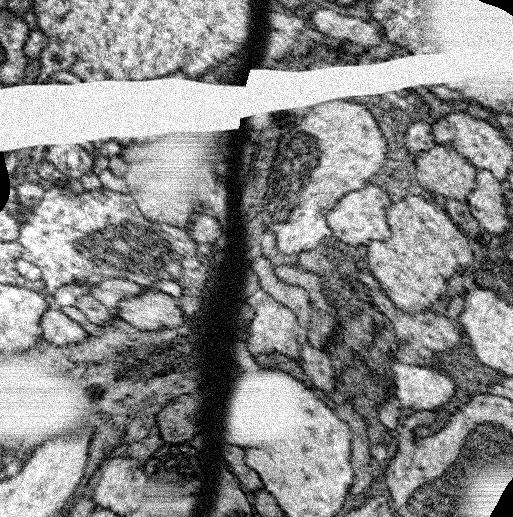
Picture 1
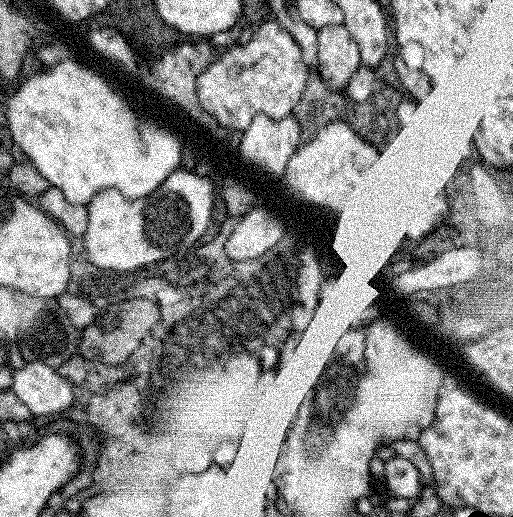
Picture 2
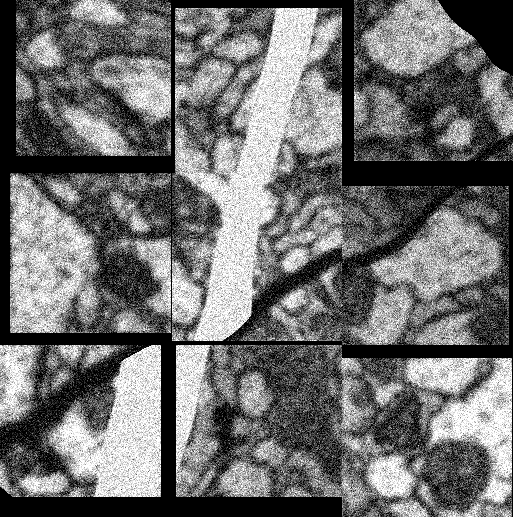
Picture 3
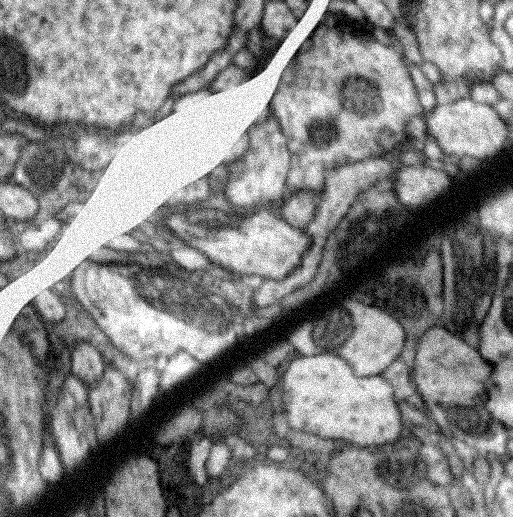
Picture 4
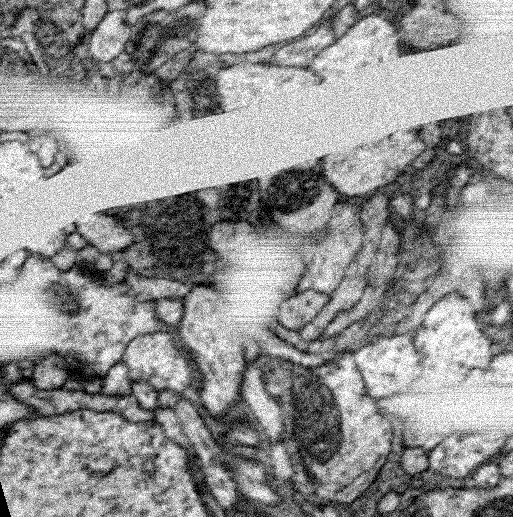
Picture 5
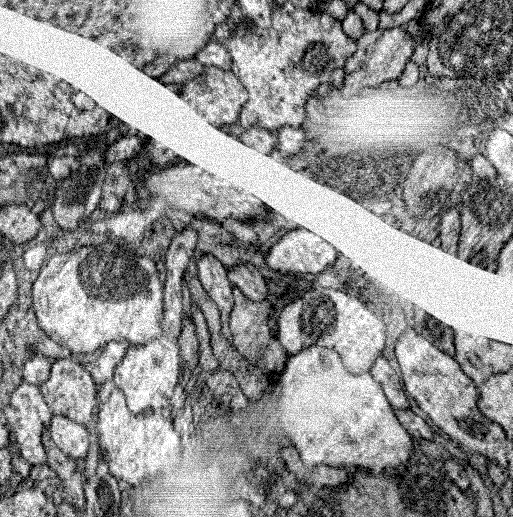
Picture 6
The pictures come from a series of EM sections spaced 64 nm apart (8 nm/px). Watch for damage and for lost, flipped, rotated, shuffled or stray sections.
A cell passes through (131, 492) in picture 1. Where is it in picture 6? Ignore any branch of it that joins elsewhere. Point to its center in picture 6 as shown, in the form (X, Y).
(508, 156)

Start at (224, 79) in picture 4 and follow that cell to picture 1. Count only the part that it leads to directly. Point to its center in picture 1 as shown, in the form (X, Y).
(117, 166)

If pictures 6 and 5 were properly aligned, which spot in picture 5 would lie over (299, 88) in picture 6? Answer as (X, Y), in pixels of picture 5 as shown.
(97, 302)

